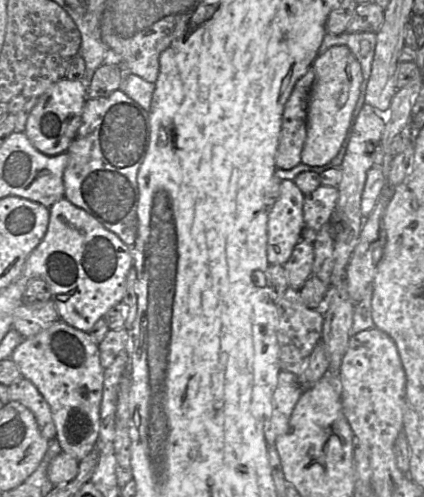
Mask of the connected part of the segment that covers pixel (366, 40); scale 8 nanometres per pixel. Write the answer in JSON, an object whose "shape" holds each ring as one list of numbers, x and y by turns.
{"shape":[[345,32,339,35,326,33,326,35,323,38,322,44,318,50,318,55,321,55,333,46,339,46,339,45,346,46,354,54,354,56,361,65,363,75,363,81,361,83,361,92,359,95,359,99,356,103,355,109,353,111,352,119,346,136,349,136,349,133,351,132,351,126,355,127,356,124,355,122,357,120,359,112,361,111,364,105,367,85,372,70,372,62,374,59,376,43,377,43,377,33]]}

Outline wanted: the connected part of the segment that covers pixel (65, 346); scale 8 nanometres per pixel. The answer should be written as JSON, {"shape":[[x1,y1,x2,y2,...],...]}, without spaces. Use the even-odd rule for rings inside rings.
{"shape":[[59,319,40,333,24,338,14,349,10,358,17,365,21,376,32,382,48,403,56,427,55,439,58,441,62,452,71,455,78,461,83,460,92,450,87,453,74,451,73,447,66,444,65,441,68,439,69,441,76,441,72,443,83,441,86,436,85,433,89,429,90,437,93,432,96,432,96,439,98,439,105,370,100,364,98,345,92,341,88,332,78,330]]}

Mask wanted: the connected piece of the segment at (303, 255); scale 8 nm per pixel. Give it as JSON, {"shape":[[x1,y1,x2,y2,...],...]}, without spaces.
{"shape":[[300,239,295,245,290,258,282,266,287,274,290,288,300,290,312,275,314,261,313,243]]}

